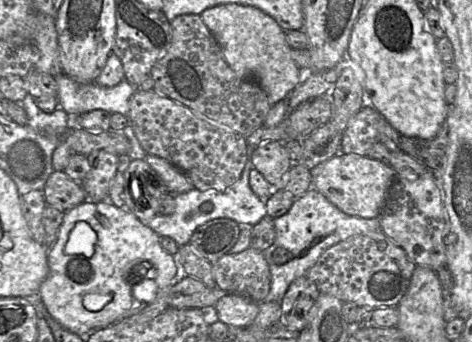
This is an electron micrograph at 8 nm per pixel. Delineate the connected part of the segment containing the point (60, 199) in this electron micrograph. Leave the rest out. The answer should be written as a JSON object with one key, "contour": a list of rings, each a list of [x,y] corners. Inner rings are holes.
{"contour":[[[54,171],[47,179],[43,192],[46,204],[63,212],[88,200],[81,184],[69,178],[64,171]]]}

